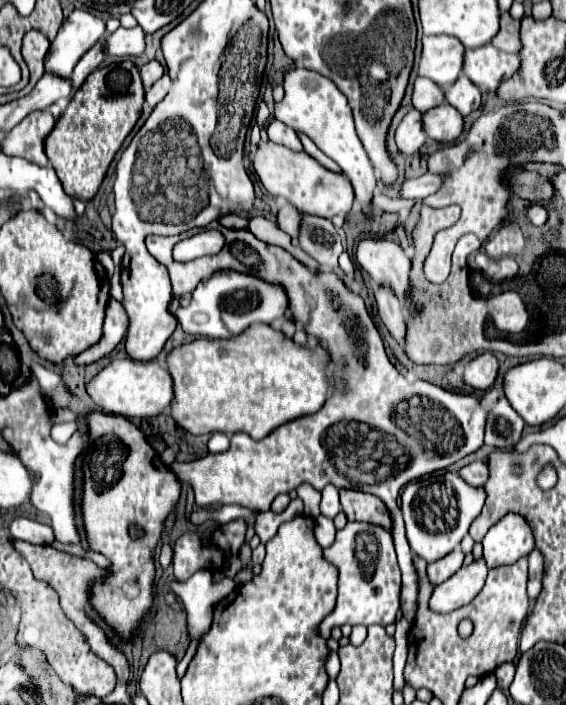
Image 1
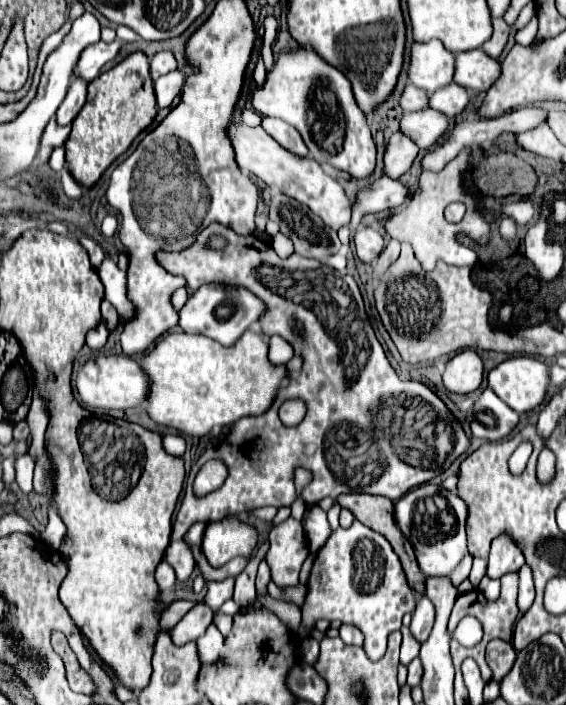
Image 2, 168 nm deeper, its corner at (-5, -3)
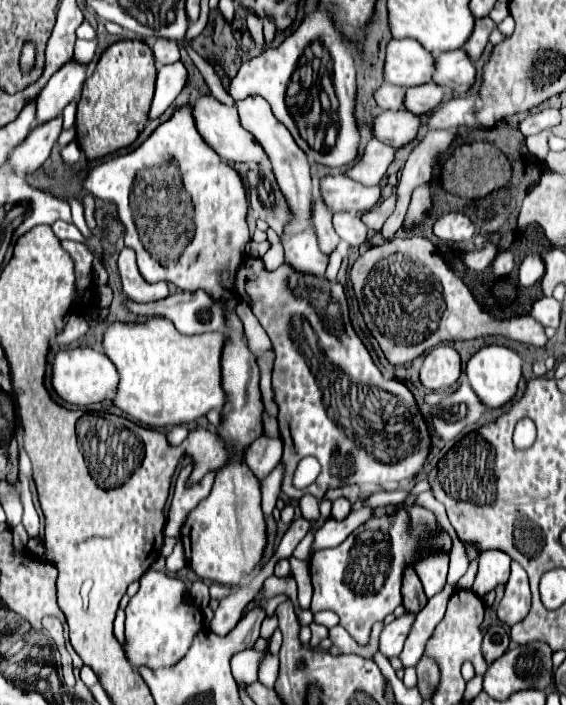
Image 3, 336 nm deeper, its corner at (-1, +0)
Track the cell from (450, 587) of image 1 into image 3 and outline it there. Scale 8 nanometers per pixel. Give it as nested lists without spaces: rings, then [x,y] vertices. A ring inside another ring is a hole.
[[[404,614],[402,618],[396,618],[392,624],[384,626],[382,634],[380,634],[380,652],[390,658],[390,656],[398,656],[402,646],[404,646],[404,640],[412,628],[412,622],[414,622],[414,616],[412,614]]]

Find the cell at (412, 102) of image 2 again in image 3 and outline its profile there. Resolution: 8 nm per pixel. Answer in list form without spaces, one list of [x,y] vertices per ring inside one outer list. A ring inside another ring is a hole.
[[[382,84],[374,92],[374,100],[382,110],[400,110],[404,102],[404,88],[394,84]]]

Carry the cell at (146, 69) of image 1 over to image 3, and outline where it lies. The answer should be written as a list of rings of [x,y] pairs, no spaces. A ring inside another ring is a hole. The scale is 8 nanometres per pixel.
[[[158,38],[156,44],[154,44],[154,56],[156,56],[156,64],[162,66],[162,64],[172,64],[172,62],[178,62],[180,60],[180,48],[178,48],[178,42],[176,40],[166,40],[166,38]]]

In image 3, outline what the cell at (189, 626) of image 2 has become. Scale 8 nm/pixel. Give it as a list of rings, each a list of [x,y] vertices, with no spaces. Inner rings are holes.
[[[148,570],[140,578],[140,590],[130,598],[126,606],[126,642],[124,652],[130,664],[138,670],[140,666],[146,668],[164,668],[174,666],[182,656],[188,652],[196,632],[202,630],[202,610],[194,612],[194,602],[186,584],[180,578],[172,578],[166,572]]]

